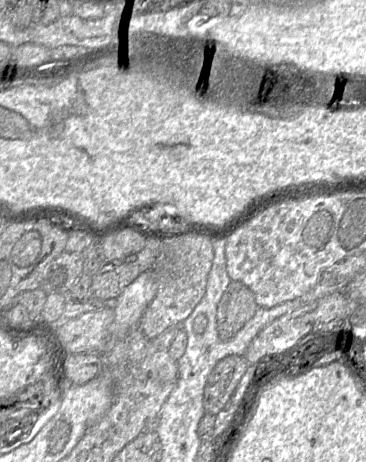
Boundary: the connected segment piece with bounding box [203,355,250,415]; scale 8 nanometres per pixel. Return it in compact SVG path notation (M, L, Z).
M238 355L227 356L215 365L204 388L205 413L217 415L224 408L249 365Z

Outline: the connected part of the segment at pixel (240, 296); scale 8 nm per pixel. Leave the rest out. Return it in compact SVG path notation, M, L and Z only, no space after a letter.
M231 280L217 309L219 338L222 341L232 339L257 310L254 293L243 283Z

